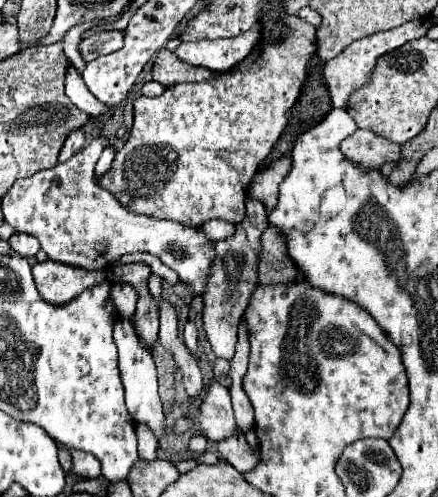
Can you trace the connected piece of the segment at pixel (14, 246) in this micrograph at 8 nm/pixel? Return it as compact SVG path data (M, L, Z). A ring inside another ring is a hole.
M14 233L8 239L8 243L10 243L10 249L22 257L34 257L40 251L40 243L26 233Z

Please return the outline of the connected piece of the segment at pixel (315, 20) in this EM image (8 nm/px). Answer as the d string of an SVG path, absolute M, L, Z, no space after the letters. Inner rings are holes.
M304 7L304 9L300 9L298 13L296 13L302 21L306 21L306 23L310 23L310 25L320 25L320 21L322 21L322 17L314 11L314 9L310 9L310 7Z

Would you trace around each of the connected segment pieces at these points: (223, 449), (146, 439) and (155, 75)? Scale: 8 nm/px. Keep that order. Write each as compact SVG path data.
M238 429L230 437L218 441L218 451L220 457L226 459L230 465L234 465L240 473L248 473L256 467L258 461L256 451L248 447L244 437L238 437Z
M136 425L138 435L138 457L142 461L154 461L156 459L156 439L148 425Z
M160 49L154 69L152 69L152 79L166 87L184 83L184 81L204 81L212 75L216 75L216 73L208 73L208 69L190 67L190 65L184 65L182 61L176 61L174 53L168 49Z

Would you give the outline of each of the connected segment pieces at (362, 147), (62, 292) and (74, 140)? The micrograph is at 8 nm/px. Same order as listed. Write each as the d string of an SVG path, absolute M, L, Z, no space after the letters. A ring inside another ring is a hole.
M356 129L348 135L340 143L340 149L348 159L354 159L364 169L378 169L386 161L400 161L400 145L392 145L390 141L384 141L376 133L364 129Z
M44 261L36 263L32 267L34 283L38 293L44 301L52 305L68 303L72 297L80 295L84 289L92 285L100 285L106 281L106 271L96 273L84 273L84 269L72 269L58 265L56 261Z
M72 131L72 133L68 135L68 139L66 139L60 155L58 155L58 159L60 159L58 163L68 161L68 159L70 159L74 153L78 153L82 147L84 147L84 133L82 133L82 131Z

